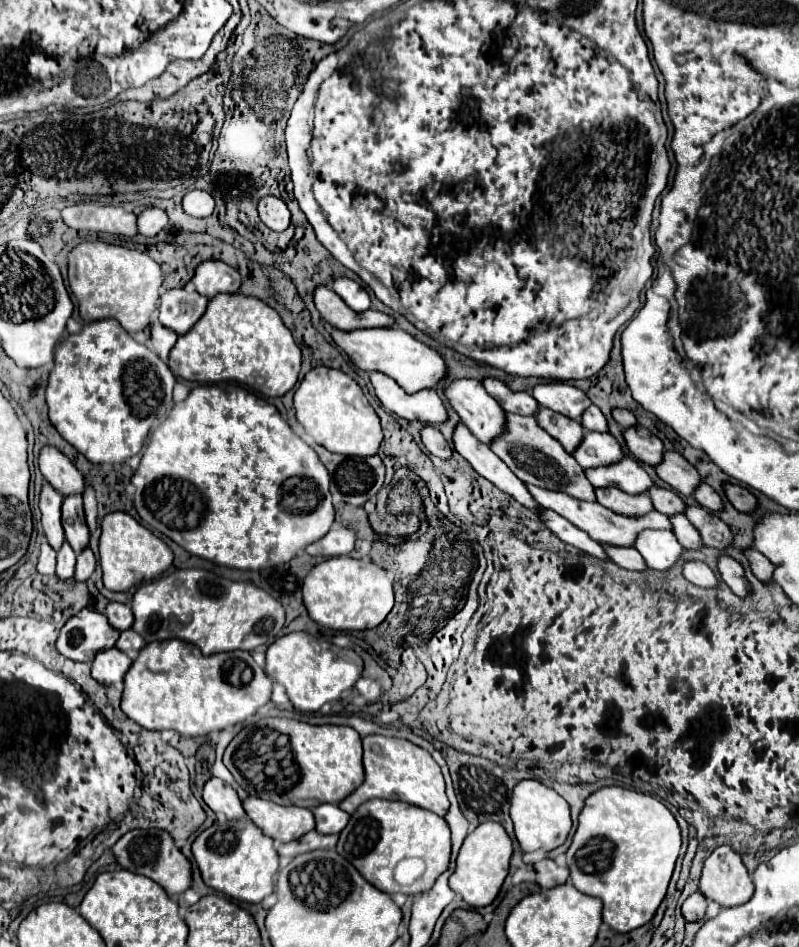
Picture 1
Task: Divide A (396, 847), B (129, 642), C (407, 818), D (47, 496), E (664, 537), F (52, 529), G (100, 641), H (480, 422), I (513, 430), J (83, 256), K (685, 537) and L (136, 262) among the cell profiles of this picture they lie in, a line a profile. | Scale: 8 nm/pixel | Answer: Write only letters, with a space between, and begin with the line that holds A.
A C
B
D F
E
G
H
I
J L
K

